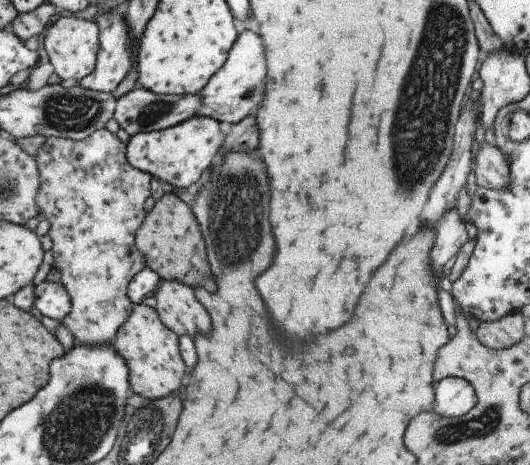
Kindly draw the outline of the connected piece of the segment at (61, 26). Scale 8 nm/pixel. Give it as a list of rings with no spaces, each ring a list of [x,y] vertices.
[[[60,17],[48,27],[44,37],[44,49],[56,75],[68,83],[78,83],[92,73],[97,62],[99,48],[99,29],[96,21],[78,17]]]

